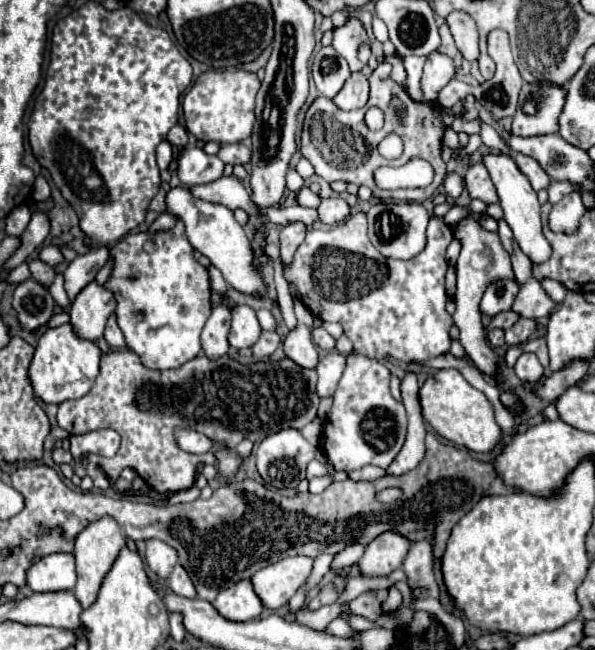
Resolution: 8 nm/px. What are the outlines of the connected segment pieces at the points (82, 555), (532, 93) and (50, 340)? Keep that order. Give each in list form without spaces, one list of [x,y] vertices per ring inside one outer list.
[[[102,518],[90,526],[86,526],[78,538],[76,538],[76,548],[74,548],[74,556],[76,556],[76,570],[78,570],[78,582],[76,582],[76,588],[74,588],[74,596],[76,600],[82,604],[82,608],[90,608],[96,598],[98,598],[98,590],[100,590],[100,584],[104,580],[104,576],[110,572],[112,564],[116,562],[120,550],[126,546],[126,540],[124,540],[124,534],[122,530],[118,528],[116,520],[114,518]]]
[[[524,84],[518,110],[512,118],[514,136],[542,136],[558,132],[558,116],[566,90],[552,84]]]
[[[70,324],[46,330],[38,340],[34,358],[28,368],[34,398],[40,398],[44,404],[60,404],[64,400],[86,396],[98,376],[98,364],[100,364],[100,348],[94,342],[78,340],[72,334]]]

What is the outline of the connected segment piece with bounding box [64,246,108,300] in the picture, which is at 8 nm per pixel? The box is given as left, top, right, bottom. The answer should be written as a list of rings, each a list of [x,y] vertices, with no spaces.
[[[100,246],[100,248],[92,248],[82,256],[76,256],[68,264],[68,268],[64,270],[64,288],[70,300],[74,300],[78,292],[94,280],[96,272],[106,264],[106,260],[108,260],[108,248]]]

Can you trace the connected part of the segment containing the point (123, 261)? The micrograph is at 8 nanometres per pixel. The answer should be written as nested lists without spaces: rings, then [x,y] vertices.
[[[178,220],[172,230],[160,232],[138,232],[128,234],[116,246],[110,248],[110,258],[114,268],[104,284],[106,290],[114,294],[116,300],[116,320],[126,338],[126,346],[136,352],[148,368],[178,368],[184,362],[196,358],[202,350],[200,332],[212,312],[210,304],[210,278],[208,270],[194,260],[194,248],[186,238],[184,224]]]

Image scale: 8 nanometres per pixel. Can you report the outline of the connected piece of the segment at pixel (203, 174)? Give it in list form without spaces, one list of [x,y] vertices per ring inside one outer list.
[[[180,148],[178,178],[186,186],[214,182],[222,176],[224,162],[218,156],[208,156],[202,148]]]

